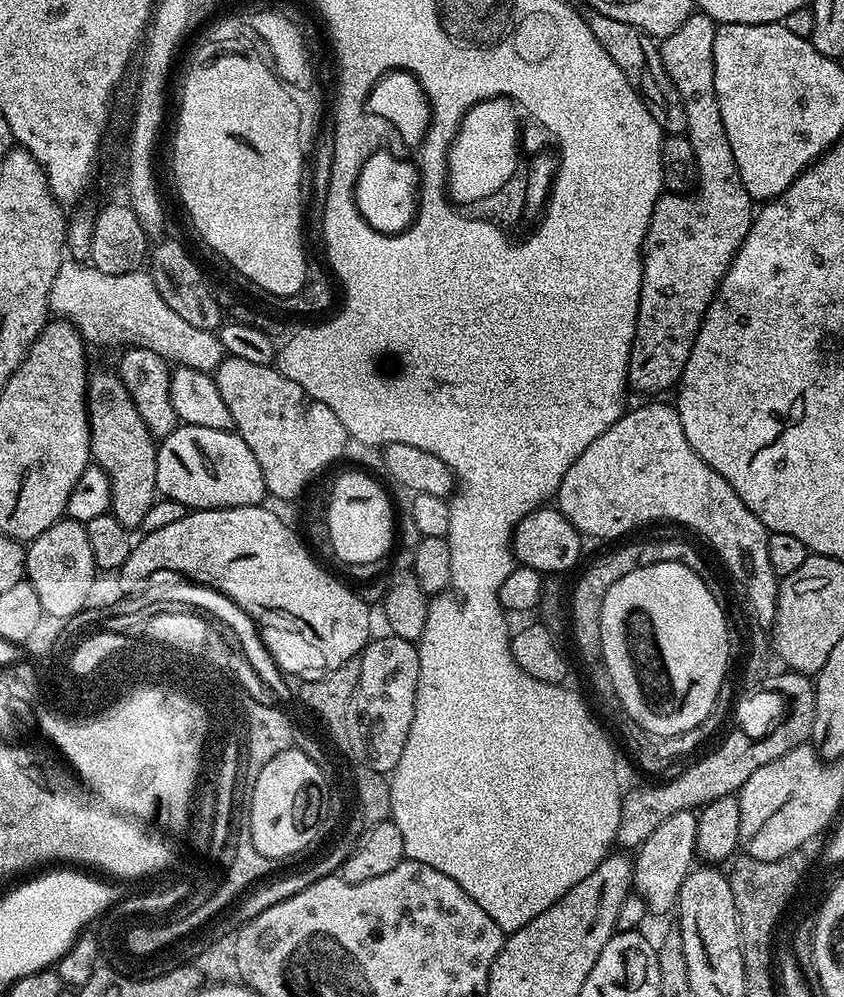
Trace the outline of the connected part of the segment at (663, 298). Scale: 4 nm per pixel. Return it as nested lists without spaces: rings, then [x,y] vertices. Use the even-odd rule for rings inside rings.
[[[696,10],[686,18],[686,22],[682,22],[682,26],[678,26],[678,30],[674,30],[674,34],[663,37],[658,44],[662,66],[666,66],[666,74],[670,74],[670,82],[678,90],[686,110],[686,135],[692,143],[698,177],[694,192],[700,196],[661,194],[654,206],[644,245],[640,247],[642,290],[627,378],[627,383],[631,387],[633,384],[640,392],[664,392],[667,388],[675,389],[679,385],[686,358],[690,358],[696,332],[704,320],[704,311],[708,309],[708,304],[720,286],[720,280],[726,274],[734,254],[742,246],[754,219],[754,201],[746,186],[742,186],[742,178],[734,162],[734,150],[730,150],[726,126],[722,126],[722,110],[718,110],[718,98],[714,90],[714,38],[717,27],[715,20]]]

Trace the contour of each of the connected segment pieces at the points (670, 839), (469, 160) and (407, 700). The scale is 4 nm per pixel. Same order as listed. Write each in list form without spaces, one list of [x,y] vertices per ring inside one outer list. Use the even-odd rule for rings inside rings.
[[[692,810],[675,812],[646,838],[643,846],[635,849],[632,861],[631,887],[639,896],[645,909],[656,916],[664,916],[677,907],[682,882],[693,871],[692,858],[697,857],[696,835],[698,834],[697,813]],[[649,850],[649,852],[647,852]]]
[[[492,96],[478,101],[460,119],[460,128],[448,148],[446,192],[457,205],[468,206],[464,204],[476,204],[498,195],[517,176],[520,181],[512,188],[516,195],[516,212],[522,219],[532,220],[534,214],[526,201],[528,192],[532,192],[530,181],[536,176],[536,164],[540,164],[540,160],[548,164],[548,180],[544,180],[544,196],[540,196],[540,201],[547,206],[554,182],[558,182],[564,172],[563,156],[560,135],[548,128],[544,120],[538,119],[524,100],[518,100],[516,96]],[[532,140],[536,140],[536,144],[532,144]]]
[[[383,634],[369,639],[358,659],[361,664],[363,701],[368,714],[374,720],[372,755],[370,766],[376,772],[392,773],[406,750],[406,738],[410,738],[410,726],[414,722],[418,678],[420,677],[420,649],[413,641]]]

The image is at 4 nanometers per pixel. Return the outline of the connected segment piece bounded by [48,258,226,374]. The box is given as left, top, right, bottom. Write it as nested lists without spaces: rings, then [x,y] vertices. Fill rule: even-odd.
[[[71,258],[65,259],[58,266],[58,274],[54,274],[48,306],[53,317],[71,322],[89,345],[124,344],[123,346],[133,348],[149,348],[162,357],[171,357],[173,361],[180,360],[176,362],[185,368],[193,368],[209,374],[215,373],[217,366],[224,361],[226,355],[219,335],[215,331],[207,332],[190,326],[182,320],[181,315],[170,310],[170,306],[163,301],[162,295],[156,289],[155,280],[148,270],[130,274],[102,274],[102,270],[85,266]]]

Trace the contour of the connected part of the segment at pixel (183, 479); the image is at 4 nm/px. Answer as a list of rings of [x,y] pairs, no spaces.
[[[181,423],[159,441],[156,450],[156,490],[189,509],[250,508],[265,503],[262,466],[235,430],[210,430]]]

